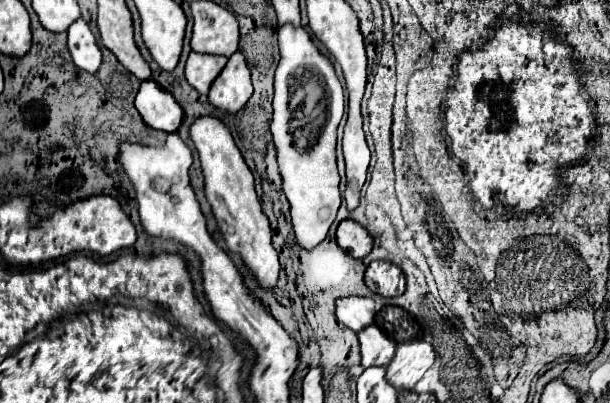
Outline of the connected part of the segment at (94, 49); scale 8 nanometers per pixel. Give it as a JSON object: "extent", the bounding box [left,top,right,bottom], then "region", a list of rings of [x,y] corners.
{"extent":[69,18,101,74],"region":[[[81,18],[69,28],[69,52],[73,56],[73,62],[77,68],[95,74],[101,66],[101,50],[97,46],[97,40],[87,26],[87,22]]]}

